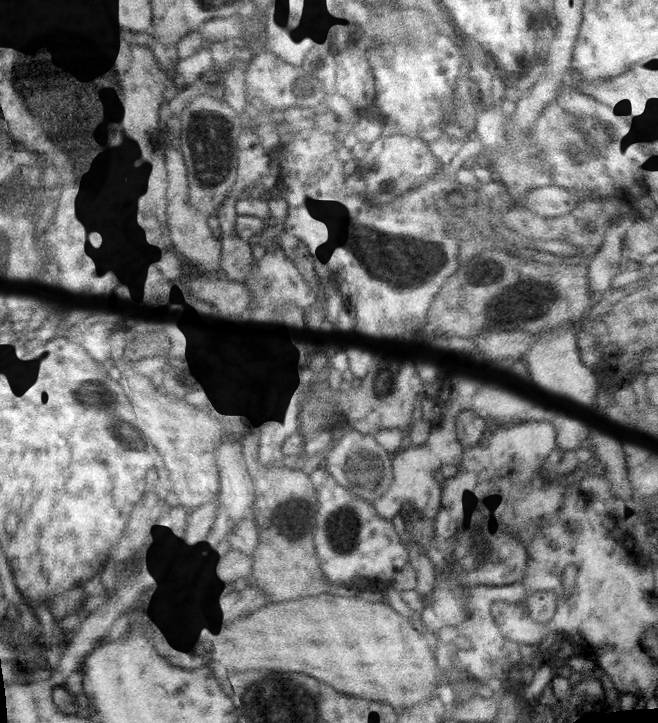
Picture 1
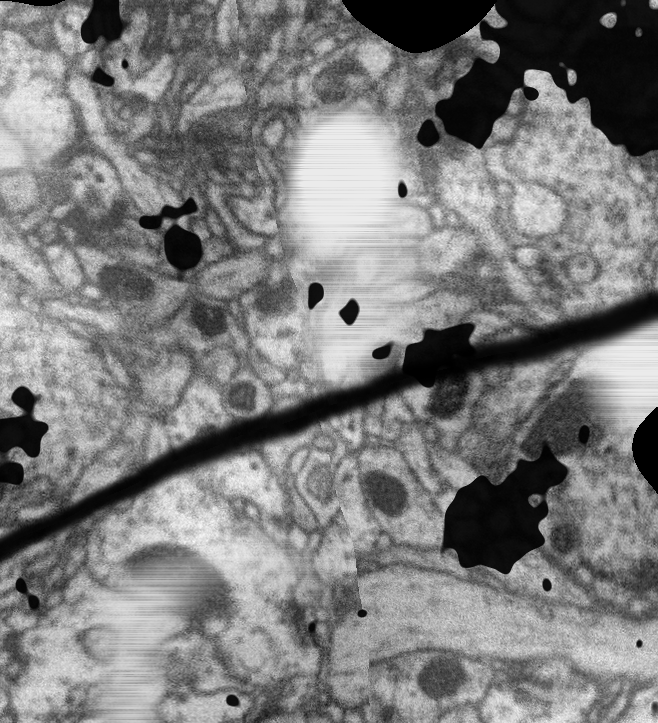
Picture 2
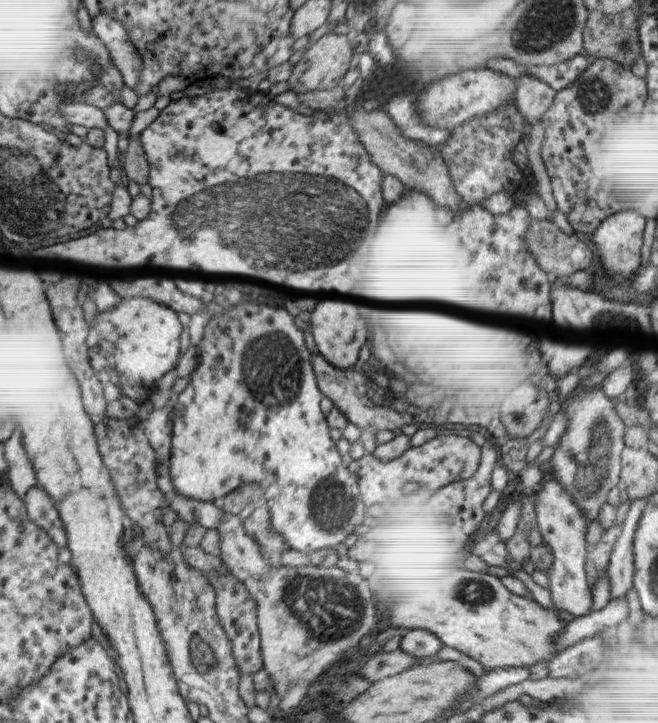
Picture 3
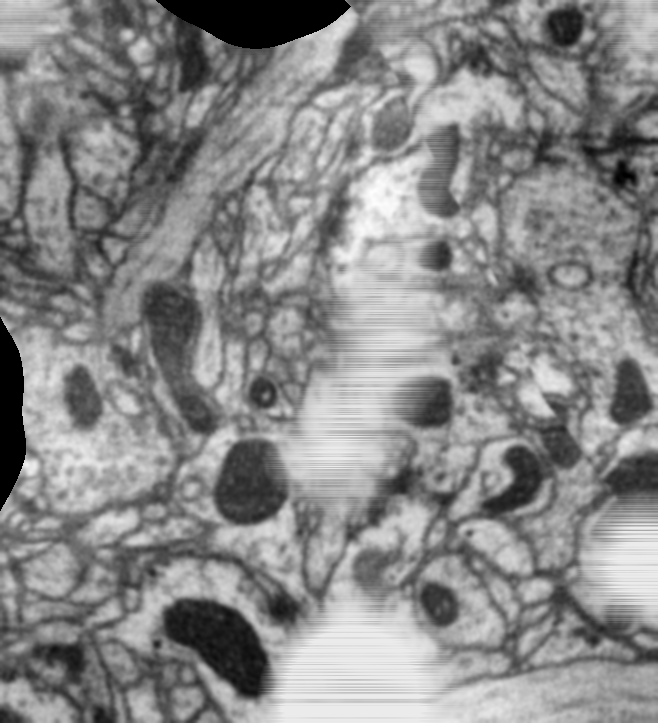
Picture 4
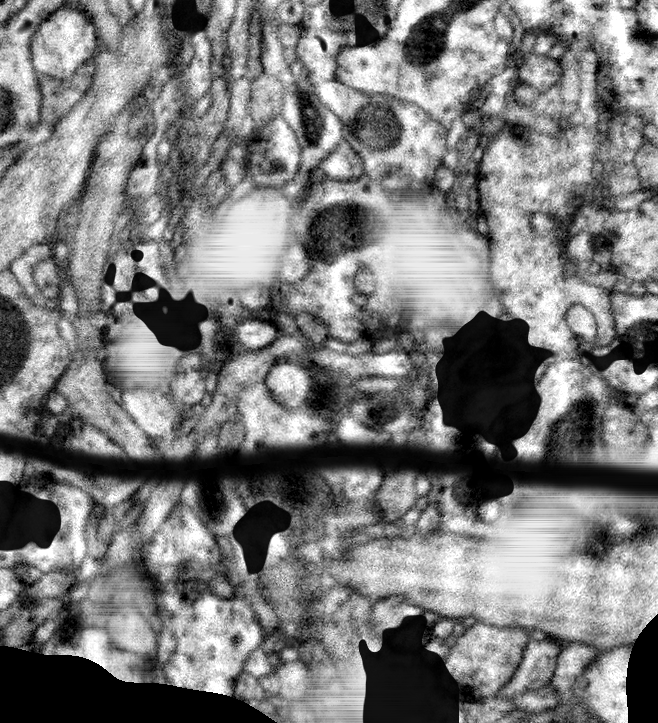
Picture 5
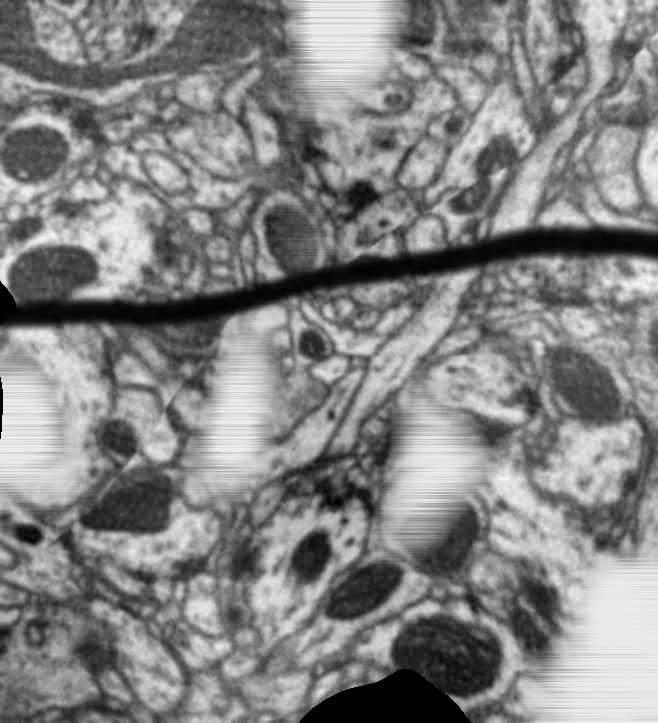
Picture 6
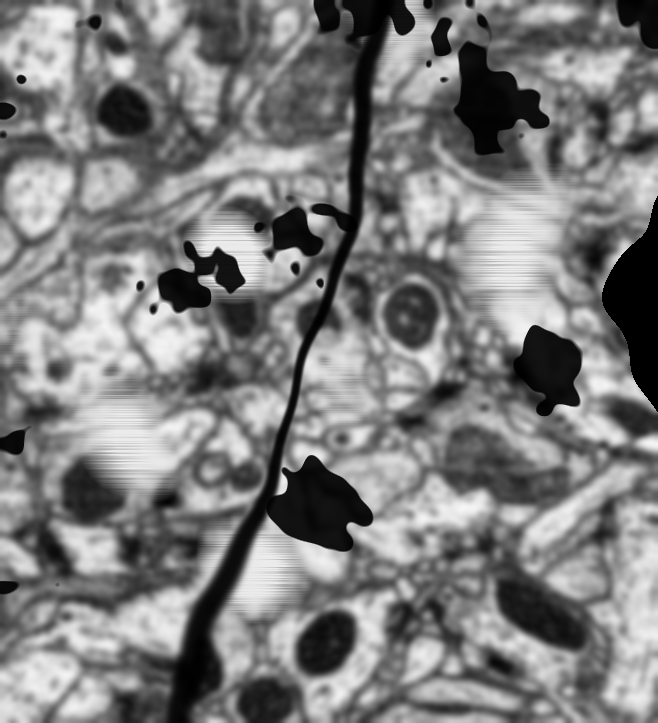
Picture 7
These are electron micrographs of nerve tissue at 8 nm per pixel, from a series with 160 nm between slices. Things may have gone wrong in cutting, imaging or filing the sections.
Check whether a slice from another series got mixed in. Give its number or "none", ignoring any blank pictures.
3

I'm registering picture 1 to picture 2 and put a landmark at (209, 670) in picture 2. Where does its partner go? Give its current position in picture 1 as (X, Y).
(504, 626)

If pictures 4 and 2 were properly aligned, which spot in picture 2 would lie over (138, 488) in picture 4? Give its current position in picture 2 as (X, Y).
(110, 476)

